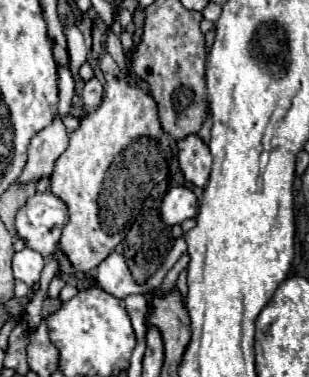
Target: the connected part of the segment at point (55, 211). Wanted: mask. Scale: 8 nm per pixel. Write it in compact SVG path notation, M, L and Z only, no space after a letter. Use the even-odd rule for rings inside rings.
M50 191L36 193L16 213L18 237L28 241L28 247L42 257L50 257L58 247L64 223L68 221L66 205Z

